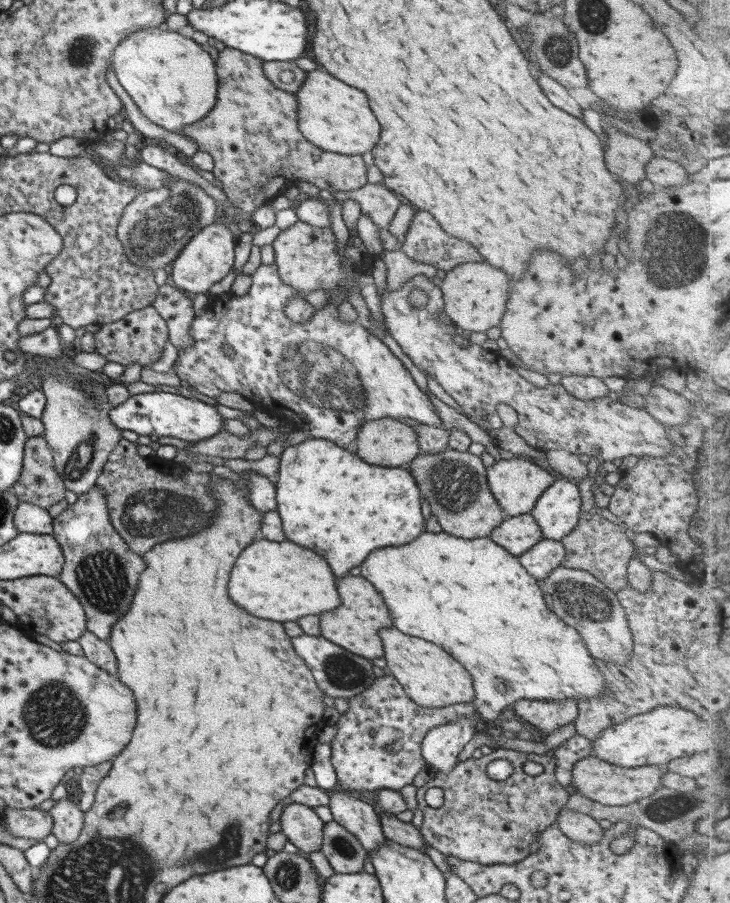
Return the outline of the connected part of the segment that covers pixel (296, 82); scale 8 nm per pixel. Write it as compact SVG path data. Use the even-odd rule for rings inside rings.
M263 61L261 70L275 88L289 93L297 91L307 75L293 61Z

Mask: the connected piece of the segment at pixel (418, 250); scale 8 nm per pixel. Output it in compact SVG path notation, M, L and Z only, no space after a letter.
M417 210L411 216L411 222L407 226L405 238L401 243L400 251L402 251L408 258L423 262L425 264L434 265L436 269L447 272L453 267L463 263L477 263L481 262L483 258L479 256L477 250L473 250L465 240L457 239L443 231L437 221L427 211Z

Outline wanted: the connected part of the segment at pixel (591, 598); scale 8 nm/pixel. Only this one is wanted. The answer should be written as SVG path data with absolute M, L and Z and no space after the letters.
M557 566L539 581L543 586L541 590L553 599L551 611L581 635L592 659L615 665L625 665L628 662L632 656L631 633L615 593L583 569Z

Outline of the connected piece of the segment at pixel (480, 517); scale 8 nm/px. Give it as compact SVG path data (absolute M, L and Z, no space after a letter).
M447 446L437 453L419 452L404 468L413 476L420 498L429 504L430 514L437 518L441 531L451 536L467 540L487 537L505 518L487 486L486 468L481 459L467 450L457 451Z

